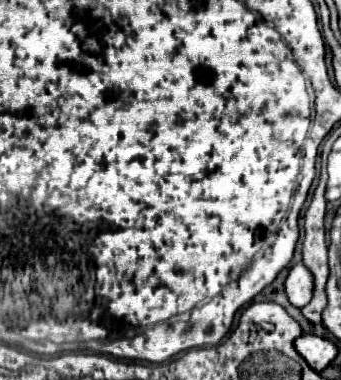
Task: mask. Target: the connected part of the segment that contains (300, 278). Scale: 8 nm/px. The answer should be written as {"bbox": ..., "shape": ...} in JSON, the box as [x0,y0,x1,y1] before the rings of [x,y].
{"bbox":[285,263,313,309],"shape":[[[297,263],[289,269],[289,275],[285,279],[285,293],[291,305],[299,309],[305,307],[313,293],[313,277],[309,277],[309,269],[305,269],[305,265]]]}

